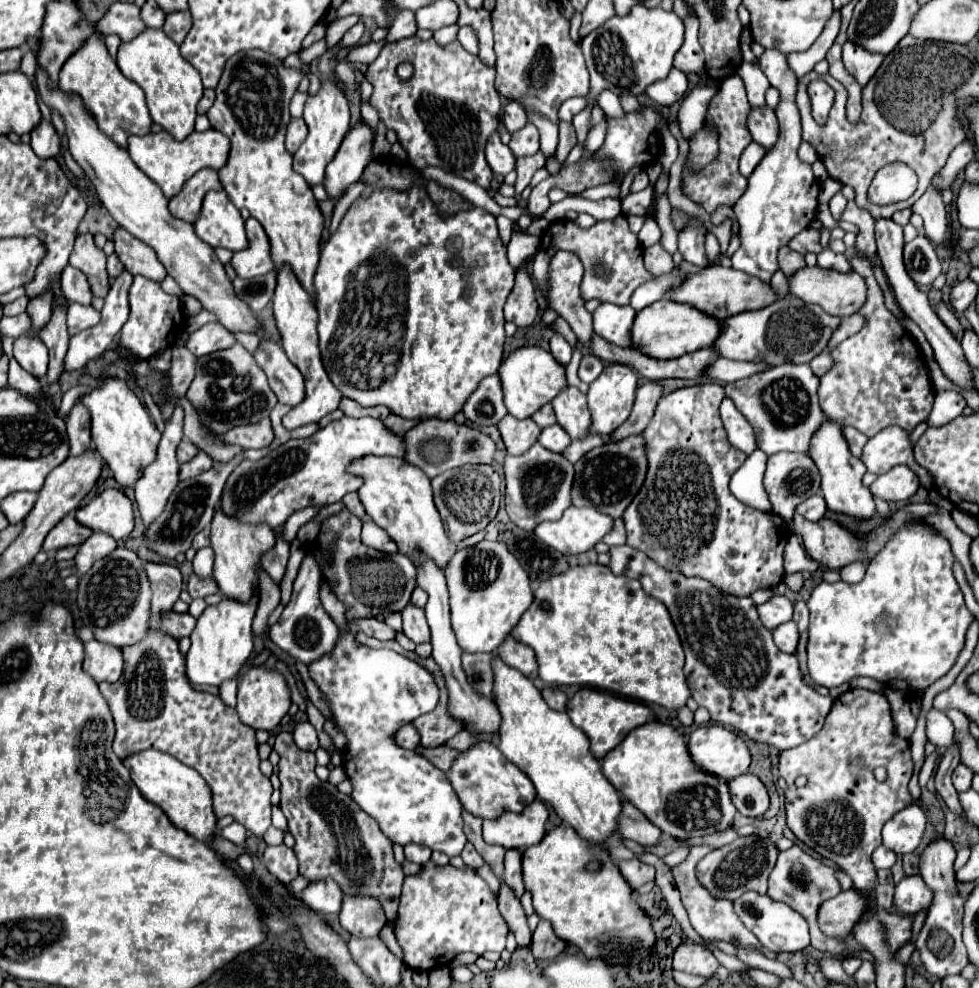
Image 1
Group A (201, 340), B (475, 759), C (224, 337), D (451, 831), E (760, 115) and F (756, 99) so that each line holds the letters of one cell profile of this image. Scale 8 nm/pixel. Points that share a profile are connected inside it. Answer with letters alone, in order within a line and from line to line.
A C
B
D
E
F

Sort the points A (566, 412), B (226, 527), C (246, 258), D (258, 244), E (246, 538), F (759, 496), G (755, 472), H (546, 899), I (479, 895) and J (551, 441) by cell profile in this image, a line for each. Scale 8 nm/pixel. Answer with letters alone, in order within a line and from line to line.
A
B E
C D
F G
H
I
J

